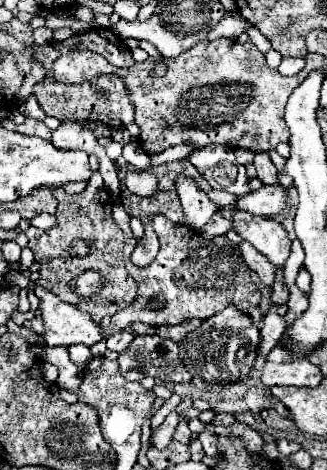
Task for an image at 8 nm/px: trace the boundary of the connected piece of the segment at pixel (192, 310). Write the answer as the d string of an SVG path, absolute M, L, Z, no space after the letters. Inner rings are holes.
M160 213L152 215L152 224L160 242L160 250L152 264L144 269L132 265L130 259L124 259L130 277L138 285L138 293L130 307L112 315L114 327L126 329L136 321L154 327L178 325L192 317L208 319L230 303L234 303L244 313L250 313L260 303L260 287L252 283L252 271L248 269L238 247L226 235L206 239L198 231L172 223Z

